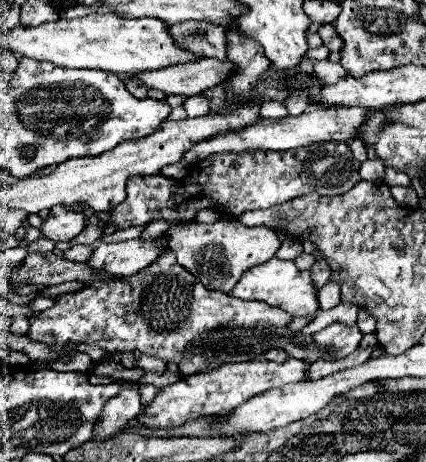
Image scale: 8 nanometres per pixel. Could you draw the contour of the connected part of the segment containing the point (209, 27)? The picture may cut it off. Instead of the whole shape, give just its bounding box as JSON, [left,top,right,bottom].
[169,20,227,60]

